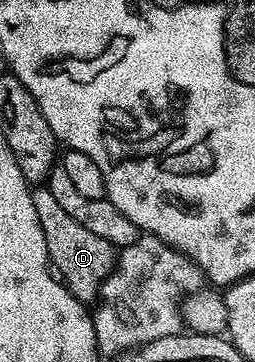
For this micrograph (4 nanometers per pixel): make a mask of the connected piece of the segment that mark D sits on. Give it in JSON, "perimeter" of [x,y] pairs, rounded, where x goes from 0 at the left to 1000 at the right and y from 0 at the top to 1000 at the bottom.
{"perimeter":[[[188,517],[133,519],[129,558],[137,594],[153,594],[153,627],[169,627],[169,649],[184,660],[192,718],[220,762],[314,831],[376,834],[396,807],[396,785],[451,729],[451,682],[420,671],[420,660],[388,660],[388,649],[341,638],[341,627],[294,616],[294,605],[278,605],[278,594],[263,594],[263,583],[231,572],[231,558],[200,541]]]}

